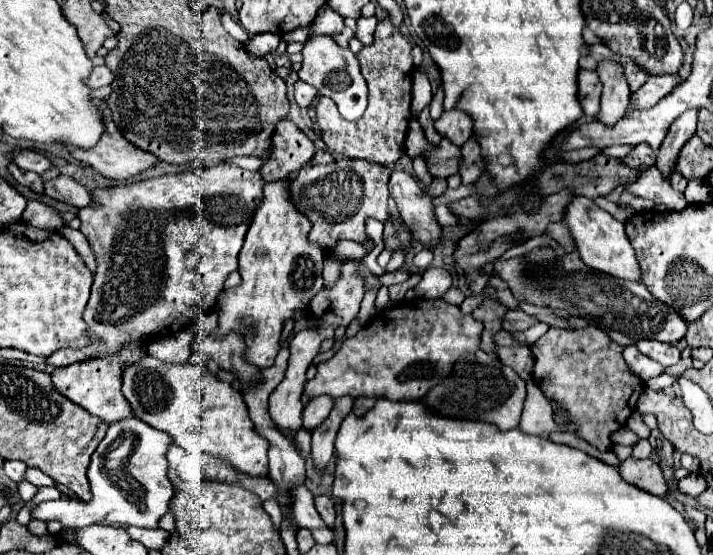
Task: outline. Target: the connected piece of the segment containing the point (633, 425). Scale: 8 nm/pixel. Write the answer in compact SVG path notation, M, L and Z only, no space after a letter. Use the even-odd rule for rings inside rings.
M633 412L633 414L629 416L627 428L633 430L639 438L649 438L649 434L651 434L651 430L649 430L649 428L645 426L645 422L641 420L641 414L639 414L639 412Z

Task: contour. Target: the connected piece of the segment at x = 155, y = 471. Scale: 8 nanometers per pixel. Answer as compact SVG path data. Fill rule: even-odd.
M139 418L119 420L109 426L105 438L99 442L91 464L91 502L41 502L33 508L31 518L47 522L61 522L65 528L81 528L97 522L117 522L123 526L159 528L159 520L169 512L173 486L167 478L167 450L173 438L147 426Z

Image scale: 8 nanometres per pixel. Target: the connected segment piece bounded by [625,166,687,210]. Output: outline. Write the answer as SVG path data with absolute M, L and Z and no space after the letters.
M655 166L639 170L637 178L625 184L625 190L633 196L651 198L655 204L665 204L669 210L681 210L681 206L687 206L685 196L681 192L675 192Z

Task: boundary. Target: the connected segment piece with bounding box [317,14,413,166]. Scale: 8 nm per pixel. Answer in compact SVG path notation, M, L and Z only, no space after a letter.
M391 16L379 18L375 38L371 46L365 46L359 54L361 73L368 87L368 105L359 122L347 122L339 116L336 104L326 96L317 102L317 124L321 138L333 154L345 154L349 158L361 158L377 164L393 164L405 154L405 132L411 118L411 76L413 76L413 44L391 22Z

